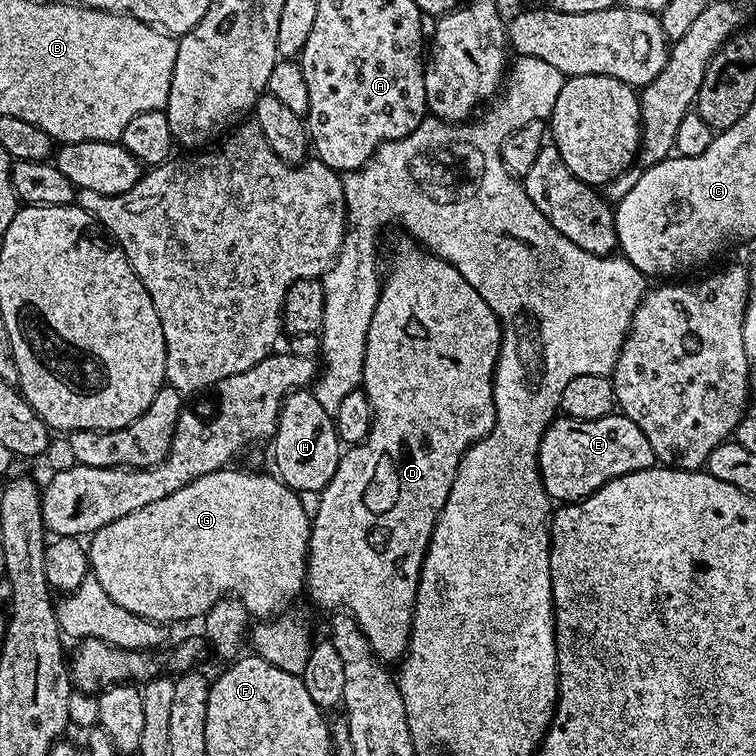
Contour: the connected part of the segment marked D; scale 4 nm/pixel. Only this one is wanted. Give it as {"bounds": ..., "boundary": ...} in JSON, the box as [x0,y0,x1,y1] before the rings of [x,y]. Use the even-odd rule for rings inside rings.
{"bounds":[306,234,500,662],"boundary":[[[400,234],[396,240],[396,245],[392,248],[392,257],[388,260],[388,272],[383,273],[382,283],[380,285],[380,297],[378,298],[378,306],[374,306],[374,318],[367,328],[366,334],[366,358],[364,359],[364,393],[370,398],[370,406],[372,407],[372,425],[366,434],[366,438],[360,444],[353,444],[341,455],[338,462],[338,470],[334,470],[334,478],[330,478],[330,482],[325,486],[324,491],[319,493],[318,500],[320,505],[317,506],[316,512],[311,517],[312,533],[310,534],[310,542],[308,543],[308,575],[306,577],[306,596],[309,596],[314,603],[320,608],[332,608],[331,610],[343,610],[348,612],[356,621],[362,630],[362,634],[366,634],[366,638],[370,642],[370,646],[375,650],[378,659],[385,662],[403,661],[404,653],[408,651],[408,639],[412,636],[412,611],[416,605],[416,593],[420,591],[420,571],[424,565],[424,556],[428,552],[428,543],[432,537],[432,531],[436,525],[436,519],[442,514],[442,510],[446,506],[446,498],[450,494],[450,486],[454,486],[454,478],[456,471],[460,465],[460,459],[468,453],[469,448],[473,444],[478,443],[486,434],[492,432],[492,427],[496,421],[496,403],[492,397],[492,379],[496,373],[496,363],[500,357],[500,320],[494,314],[494,310],[490,310],[490,306],[486,306],[486,298],[482,298],[482,294],[478,294],[478,290],[474,290],[466,278],[462,278],[462,274],[458,274],[458,270],[450,262],[446,262],[441,256],[436,256],[427,248],[416,243],[411,236]]]}

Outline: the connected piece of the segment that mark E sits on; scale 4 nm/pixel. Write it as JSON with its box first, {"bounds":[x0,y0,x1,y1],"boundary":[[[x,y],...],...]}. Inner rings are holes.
{"bounds":[536,414,658,502],"boundary":[[[560,414],[542,434],[536,464],[549,501],[575,502],[586,499],[614,478],[657,467],[658,461],[646,434],[622,414],[593,420]]]}

